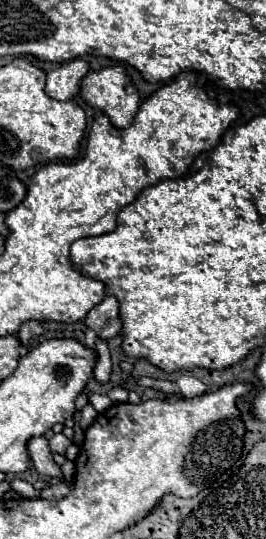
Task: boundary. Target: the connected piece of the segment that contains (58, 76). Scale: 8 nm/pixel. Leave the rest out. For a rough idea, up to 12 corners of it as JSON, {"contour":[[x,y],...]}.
{"contour":[[83,58],[63,62],[47,74],[45,92],[73,100],[89,72]]}

